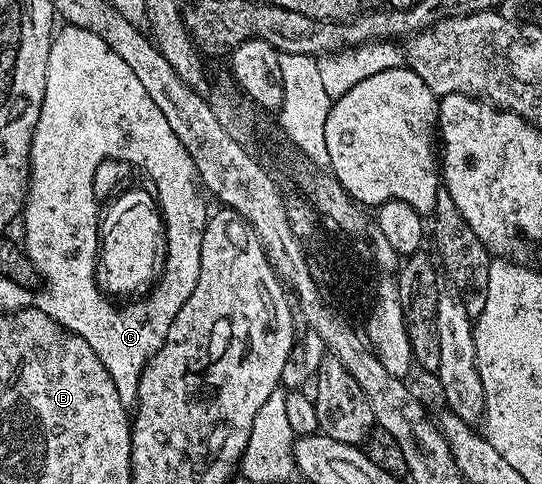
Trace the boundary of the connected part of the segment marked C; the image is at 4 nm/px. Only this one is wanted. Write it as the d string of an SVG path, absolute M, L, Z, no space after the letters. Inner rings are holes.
M73 27L59 28L50 42L44 103L30 148L28 207L20 214L20 225L22 221L26 232L24 254L27 262L35 265L46 280L40 308L56 324L84 339L84 343L96 351L127 407L137 406L140 375L152 355L160 351L172 327L172 319L176 319L180 307L188 303L188 295L192 295L196 279L200 279L200 247L208 220L208 208L201 196L196 170L184 143L180 143L172 127L168 127L168 119L164 119L160 107L152 103L132 67L95 33ZM158 149L166 149L166 193L162 189L153 193L148 186L138 185L134 197L130 193L122 197L126 205L133 201L138 204L138 217L110 218L114 197L106 193L98 181L138 181L142 176L160 172ZM98 253L126 253L126 261L106 265L106 261L98 261ZM142 257L166 261L162 285L154 285L154 297L150 297L150 301L142 301Z

